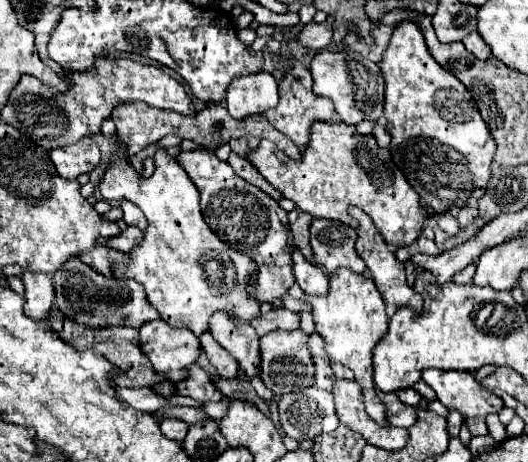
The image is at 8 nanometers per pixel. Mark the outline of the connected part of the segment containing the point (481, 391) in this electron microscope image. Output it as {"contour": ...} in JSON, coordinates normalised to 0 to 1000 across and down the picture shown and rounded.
{"contour":[[[803,799],[799,820],[822,842],[826,859],[848,881],[864,885],[879,903],[920,903],[955,881],[951,864],[917,842],[894,807]]]}

